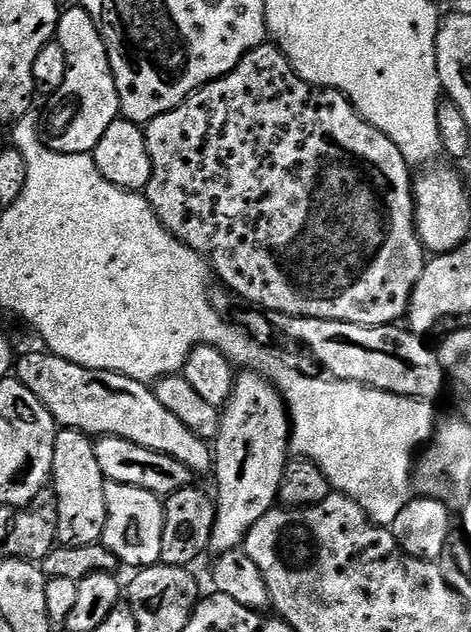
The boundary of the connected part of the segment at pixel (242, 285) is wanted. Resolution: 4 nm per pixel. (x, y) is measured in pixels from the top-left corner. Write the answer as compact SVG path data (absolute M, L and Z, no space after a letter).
M267 41L252 48L248 54L243 56L241 61L230 70L227 75L220 79L213 79L212 82L204 84L198 90L191 93L186 100L176 109L172 109L168 113L160 113L160 117L156 117L151 123L145 124L146 144L148 145L148 157L152 161L152 177L148 181L145 189L146 200L152 205L152 209L156 213L156 217L173 235L180 240L181 243L187 243L189 247L196 253L200 253L206 258L210 264L213 274L218 275L239 295L242 299L247 299L250 303L255 303L258 307L270 311L274 315L293 315L295 319L327 319L328 321L344 321L352 325L380 325L388 327L399 322L398 319L407 314L410 309L410 294L412 289L416 287L416 281L420 277L420 273L424 273L428 262L428 252L422 246L418 230L414 224L414 185L412 182L411 164L407 163L406 158L400 153L398 146L387 137L380 129L376 129L372 124L355 109L354 104L350 102L348 96L343 91L337 91L335 87L315 87L313 83L304 81L294 72L290 66L289 59L282 54L281 47L273 42Z

